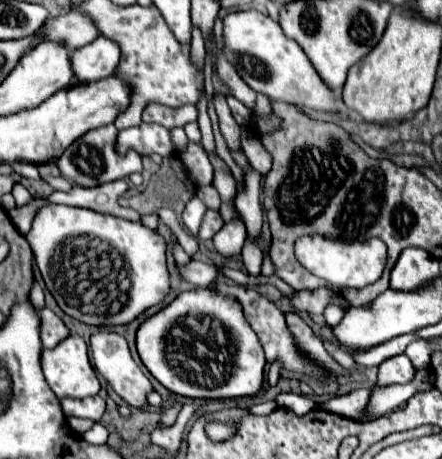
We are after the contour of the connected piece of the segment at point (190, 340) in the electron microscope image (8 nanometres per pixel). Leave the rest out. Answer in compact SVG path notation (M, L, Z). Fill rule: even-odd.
M193 289L183 291L177 299L173 299L159 313L143 321L137 329L137 353L149 373L169 391L191 397L191 399L233 399L233 397L249 397L255 395L263 385L263 369L265 355L259 347L259 339L247 321L243 319L243 311L235 299L227 299L227 295L219 295L215 289Z

